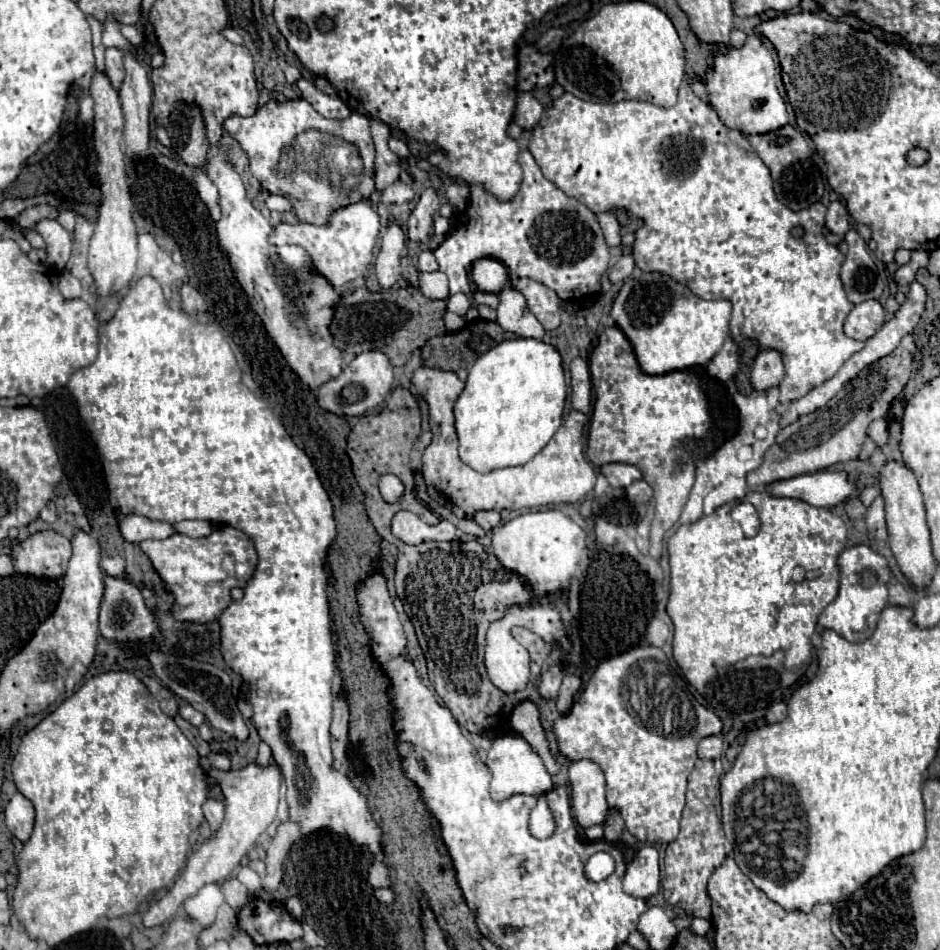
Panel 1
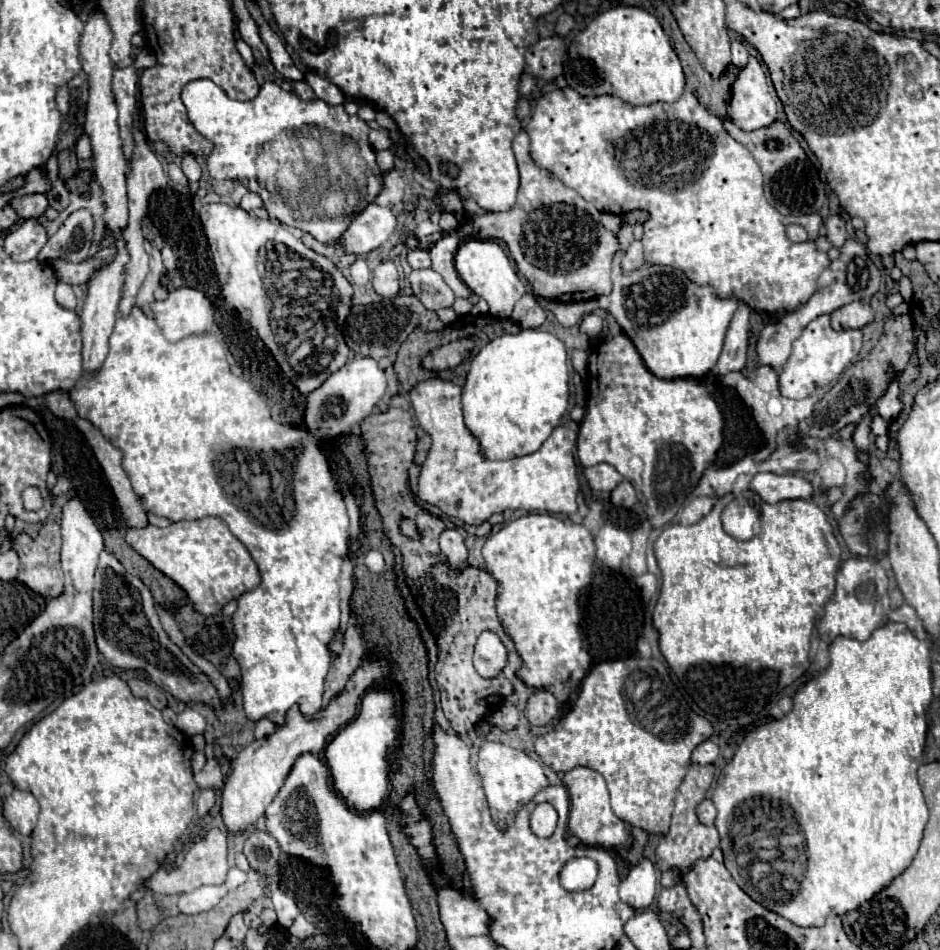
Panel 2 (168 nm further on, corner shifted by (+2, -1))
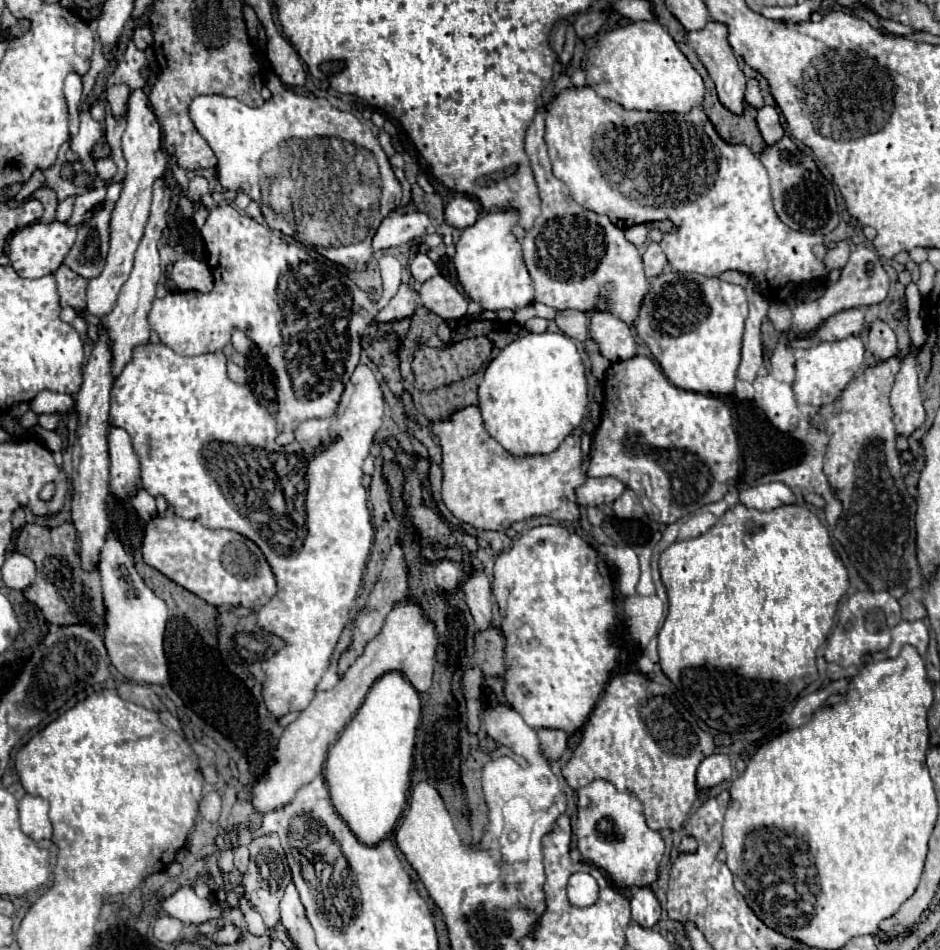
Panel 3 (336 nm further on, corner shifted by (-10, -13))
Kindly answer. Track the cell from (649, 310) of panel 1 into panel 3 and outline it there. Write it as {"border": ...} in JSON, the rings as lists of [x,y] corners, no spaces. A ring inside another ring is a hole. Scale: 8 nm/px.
{"border":[[[664,272],[650,280],[650,290],[644,296],[644,302],[640,304],[634,330],[640,336],[640,340],[650,348],[654,360],[660,364],[662,372],[676,388],[700,394],[724,396],[734,392],[746,316],[748,316],[748,298],[742,286],[724,282],[720,278],[706,278],[700,274]]]}

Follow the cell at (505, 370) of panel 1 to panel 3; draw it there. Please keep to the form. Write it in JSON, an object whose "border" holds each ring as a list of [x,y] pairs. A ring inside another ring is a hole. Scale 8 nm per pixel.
{"border":[[[562,332],[526,334],[508,344],[486,368],[478,388],[484,426],[512,456],[550,454],[582,422],[586,374],[574,342]]]}

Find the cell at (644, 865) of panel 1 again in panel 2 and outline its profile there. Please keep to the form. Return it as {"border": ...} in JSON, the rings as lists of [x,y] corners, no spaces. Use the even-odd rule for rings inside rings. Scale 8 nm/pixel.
{"border":[[[642,858],[620,884],[622,902],[636,910],[648,908],[656,897],[657,878],[655,865],[648,858]]]}

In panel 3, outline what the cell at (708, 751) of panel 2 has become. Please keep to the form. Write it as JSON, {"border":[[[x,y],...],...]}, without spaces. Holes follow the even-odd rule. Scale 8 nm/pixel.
{"border":[[[712,754],[702,760],[698,766],[696,782],[698,786],[718,786],[724,780],[730,780],[732,764],[726,754]]]}

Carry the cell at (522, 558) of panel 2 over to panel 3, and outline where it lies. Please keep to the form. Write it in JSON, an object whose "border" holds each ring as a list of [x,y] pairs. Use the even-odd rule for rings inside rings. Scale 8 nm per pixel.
{"border":[[[560,524],[532,528],[524,532],[510,550],[498,556],[492,588],[500,604],[502,632],[506,636],[508,672],[504,676],[504,694],[510,706],[536,730],[578,730],[594,710],[594,704],[610,678],[610,670],[616,668],[618,660],[618,650],[608,642],[608,628],[614,624],[614,604],[610,600],[612,588],[604,586],[604,576],[598,570],[598,552],[576,532],[570,532]]]}

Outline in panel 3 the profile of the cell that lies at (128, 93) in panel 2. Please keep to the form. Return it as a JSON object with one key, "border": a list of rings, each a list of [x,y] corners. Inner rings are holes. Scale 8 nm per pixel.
{"border":[[[142,88],[134,90],[126,102],[126,130],[122,136],[122,150],[128,164],[128,172],[122,184],[120,198],[112,212],[112,220],[110,220],[110,252],[108,252],[104,270],[96,278],[90,278],[86,288],[86,304],[88,304],[86,308],[90,314],[100,318],[112,312],[118,292],[130,276],[130,270],[134,264],[134,252],[140,244],[144,226],[148,222],[148,212],[152,202],[152,184],[166,170],[166,154],[162,148],[161,128],[156,122],[154,112],[148,108],[148,96]]]}

